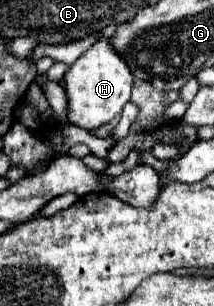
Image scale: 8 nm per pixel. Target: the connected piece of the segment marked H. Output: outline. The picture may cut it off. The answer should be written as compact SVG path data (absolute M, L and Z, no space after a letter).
M100 38L64 74L64 90L68 96L68 122L84 130L96 130L108 124L114 116L122 112L124 104L130 100L132 82L134 76L130 74L126 62L112 50L108 38Z

